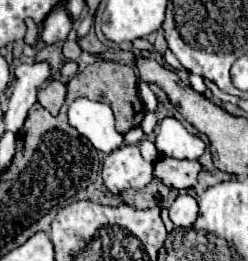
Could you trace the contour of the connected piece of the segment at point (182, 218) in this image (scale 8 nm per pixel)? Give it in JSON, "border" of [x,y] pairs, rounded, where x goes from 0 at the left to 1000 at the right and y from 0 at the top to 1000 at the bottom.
{"border":[[[726,747],[694,785],[685,785],[685,839],[702,870],[774,870],[790,831],[798,831],[798,778],[766,747]]]}

